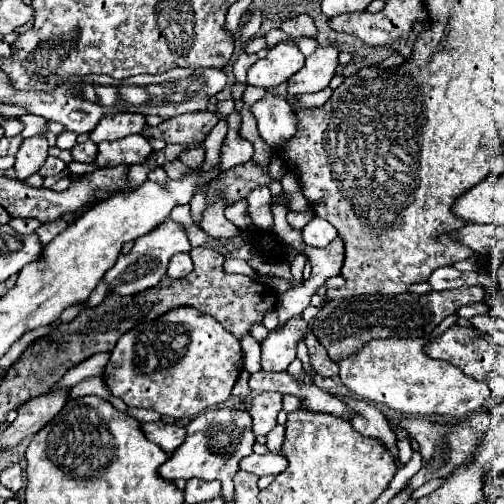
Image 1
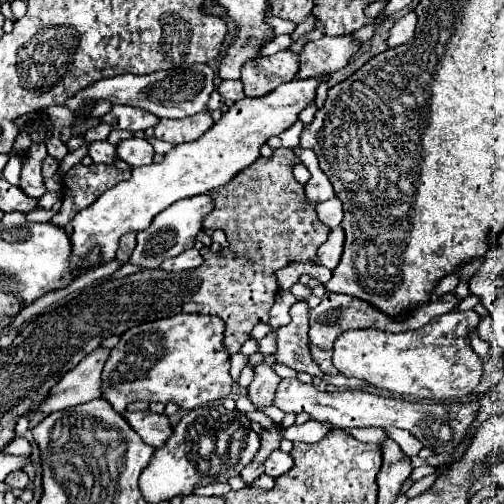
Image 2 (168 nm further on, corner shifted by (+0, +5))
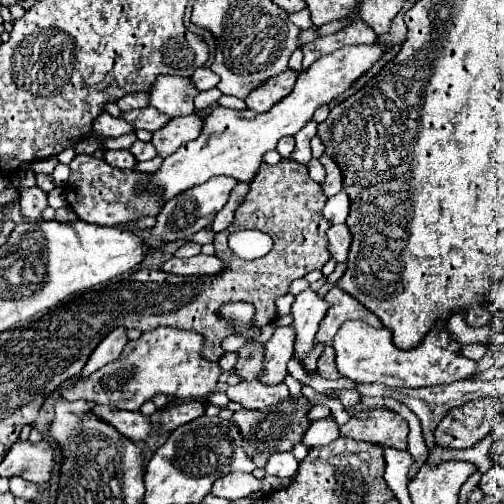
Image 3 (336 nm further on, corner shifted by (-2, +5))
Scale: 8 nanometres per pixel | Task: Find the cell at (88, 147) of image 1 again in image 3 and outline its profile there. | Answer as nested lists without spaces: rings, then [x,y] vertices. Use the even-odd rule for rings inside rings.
[[[106,151],[104,161],[118,169],[134,169],[136,167],[136,159],[132,157],[130,151]]]

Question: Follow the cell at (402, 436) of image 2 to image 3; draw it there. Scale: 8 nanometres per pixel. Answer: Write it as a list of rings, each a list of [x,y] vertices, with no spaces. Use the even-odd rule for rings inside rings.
[[[364,409],[354,411],[348,423],[340,427],[340,433],[356,441],[406,451],[408,423],[398,413],[388,409]]]

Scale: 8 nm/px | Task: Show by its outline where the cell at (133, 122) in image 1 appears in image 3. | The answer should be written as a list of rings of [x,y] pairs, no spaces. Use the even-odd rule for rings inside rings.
[[[154,107],[132,109],[132,111],[128,111],[128,113],[122,113],[122,117],[124,117],[134,129],[146,129],[146,131],[150,131],[150,133],[162,129],[162,127],[170,121],[168,115],[156,111]]]

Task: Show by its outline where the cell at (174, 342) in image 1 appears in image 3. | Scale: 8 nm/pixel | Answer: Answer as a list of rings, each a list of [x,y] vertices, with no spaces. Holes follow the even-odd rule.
[[[158,327],[154,331],[142,333],[140,339],[130,341],[114,363],[108,363],[104,369],[98,369],[92,375],[80,381],[76,379],[68,387],[62,387],[60,395],[66,401],[84,399],[90,403],[114,405],[126,411],[138,411],[140,405],[152,399],[156,393],[180,399],[204,399],[210,393],[214,393],[222,371],[218,363],[200,357],[202,345],[204,345],[202,335],[194,331]]]

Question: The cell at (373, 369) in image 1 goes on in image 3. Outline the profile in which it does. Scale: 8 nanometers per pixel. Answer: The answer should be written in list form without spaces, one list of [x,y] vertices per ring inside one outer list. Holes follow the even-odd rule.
[[[346,321],[334,335],[332,347],[336,353],[336,367],[340,375],[354,379],[356,383],[382,383],[390,387],[430,387],[462,381],[476,373],[476,361],[458,355],[460,345],[450,339],[444,323],[436,325],[424,337],[424,347],[402,351],[394,347],[390,331],[386,327],[374,329],[364,321]]]

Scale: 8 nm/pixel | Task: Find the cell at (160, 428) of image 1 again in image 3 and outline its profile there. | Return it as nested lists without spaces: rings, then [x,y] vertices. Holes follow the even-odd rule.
[[[94,405],[92,413],[96,417],[100,417],[100,421],[106,421],[108,425],[116,427],[116,431],[124,433],[124,437],[128,437],[132,441],[144,441],[150,435],[148,417],[144,417],[138,411],[120,411],[116,407]]]

